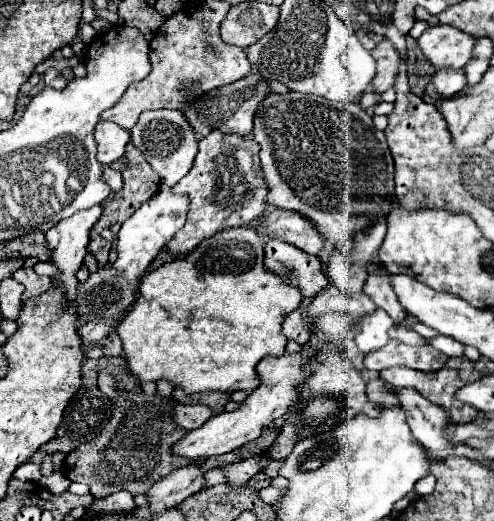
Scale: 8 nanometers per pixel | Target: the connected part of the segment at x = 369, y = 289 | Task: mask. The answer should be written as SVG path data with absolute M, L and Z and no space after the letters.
M388 271L386 273L372 273L368 275L368 281L364 285L364 293L380 307L384 309L392 321L396 325L406 321L406 313L402 309L402 305L396 301L396 295L392 291L392 287L388 285Z

